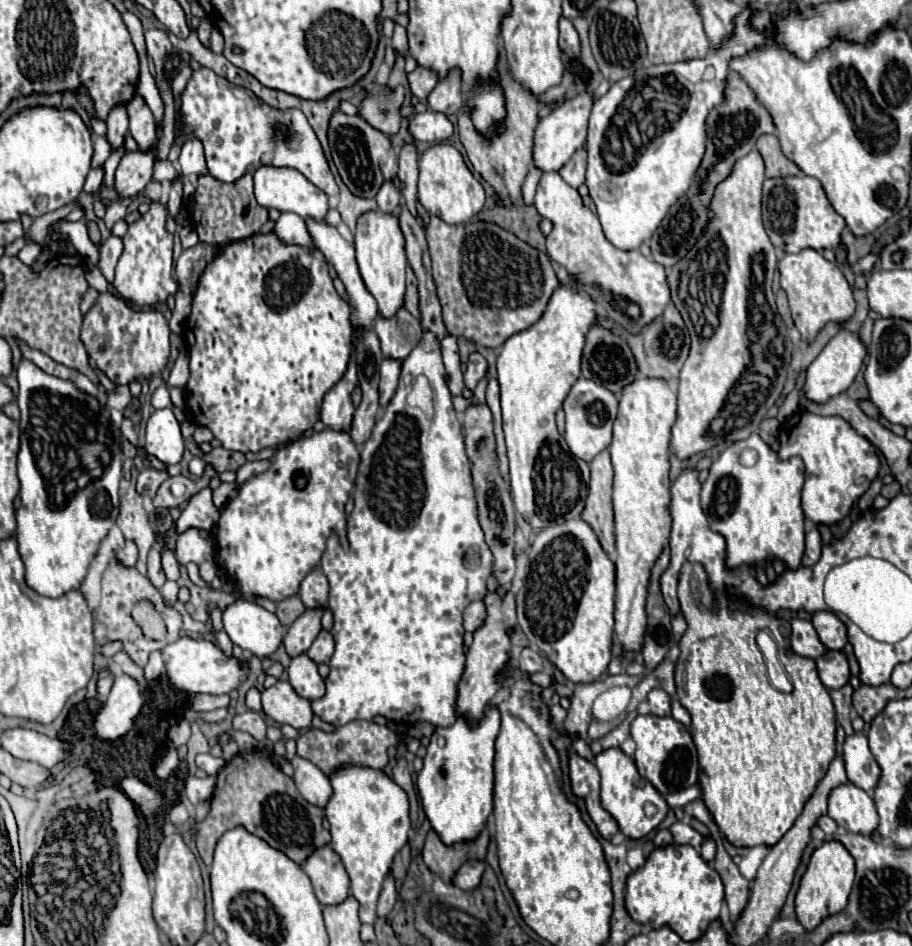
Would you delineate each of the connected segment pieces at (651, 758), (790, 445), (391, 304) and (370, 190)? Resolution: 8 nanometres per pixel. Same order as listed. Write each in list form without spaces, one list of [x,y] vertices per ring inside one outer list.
[[[638,715],[632,721],[632,739],[636,741],[636,767],[638,773],[650,781],[660,795],[676,793],[698,783],[698,757],[690,731],[674,717]]]
[[[796,411],[778,433],[780,451],[778,457],[784,461],[788,457],[802,457],[806,465],[806,483],[802,489],[802,511],[804,517],[810,519],[814,525],[836,525],[844,517],[848,517],[852,505],[868,491],[870,483],[878,475],[880,459],[868,439],[862,439],[842,417],[822,417],[810,411]]]
[[[374,211],[362,215],[356,229],[356,261],[366,289],[378,303],[378,315],[392,319],[404,307],[404,281],[406,281],[406,255],[404,237],[394,215]]]
[[[334,113],[330,121],[328,141],[332,147],[332,161],[344,181],[344,185],[358,197],[374,199],[380,191],[382,183],[398,179],[398,153],[390,141],[390,137],[378,129],[374,129],[362,117],[350,117],[344,113]]]

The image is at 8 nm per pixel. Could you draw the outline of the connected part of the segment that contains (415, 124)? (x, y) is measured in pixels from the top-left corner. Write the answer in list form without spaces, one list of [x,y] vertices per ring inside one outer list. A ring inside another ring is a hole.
[[[416,113],[410,119],[408,131],[414,141],[426,141],[426,143],[440,143],[452,135],[452,123],[442,113]]]

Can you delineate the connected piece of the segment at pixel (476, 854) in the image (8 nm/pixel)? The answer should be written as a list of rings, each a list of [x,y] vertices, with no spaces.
[[[434,831],[428,833],[426,843],[424,843],[424,851],[422,851],[422,859],[426,863],[426,867],[430,869],[430,873],[438,879],[442,879],[446,885],[452,883],[456,871],[470,859],[484,859],[486,851],[488,851],[488,833],[484,831],[480,835],[478,841],[474,843],[462,843],[462,845],[454,845],[454,847],[446,847],[442,845],[442,841],[438,839],[438,835],[434,835]]]

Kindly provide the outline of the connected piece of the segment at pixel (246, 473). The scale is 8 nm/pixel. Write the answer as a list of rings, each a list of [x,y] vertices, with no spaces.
[[[250,461],[250,463],[242,465],[242,467],[236,471],[236,483],[238,483],[238,485],[246,483],[248,479],[252,479],[252,477],[256,477],[258,473],[266,471],[268,465],[270,465],[270,461]]]

